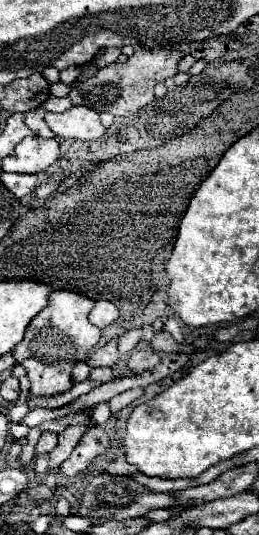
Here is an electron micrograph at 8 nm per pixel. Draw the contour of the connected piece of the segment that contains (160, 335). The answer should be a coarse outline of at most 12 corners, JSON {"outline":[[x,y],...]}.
{"outline":[[165,329],[149,341],[155,353],[187,353],[185,343],[177,343]]}

